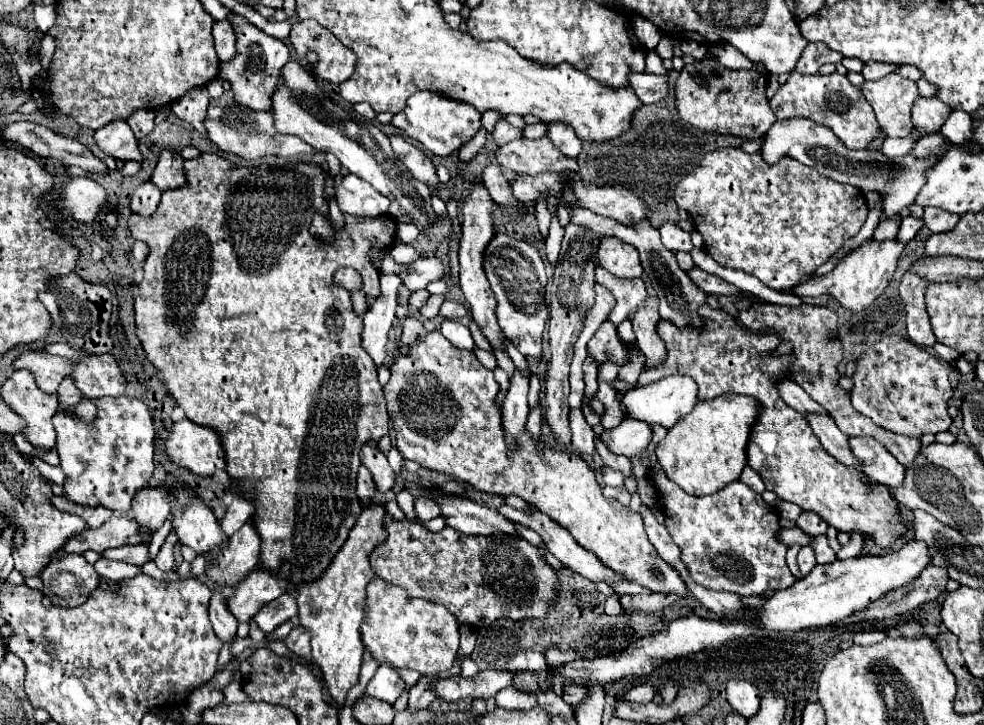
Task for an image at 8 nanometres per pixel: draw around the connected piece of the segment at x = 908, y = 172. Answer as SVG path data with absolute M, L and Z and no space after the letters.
M785 119L785 121L775 121L773 127L765 133L761 155L767 163L777 163L783 155L789 155L801 161L803 165L817 169L821 175L833 181L853 185L861 189L863 193L869 193L869 191L879 193L883 197L883 209L891 217L893 213L913 205L913 201L917 199L917 193L921 191L921 185L925 185L925 169L929 165L935 165L951 147L953 143L945 143L939 151L933 151L925 157L915 157L913 153L907 153L903 157L889 159L887 155L881 153L881 149L877 151L845 149L845 145L841 145L841 139L837 135L833 135L827 127L817 125L813 121Z

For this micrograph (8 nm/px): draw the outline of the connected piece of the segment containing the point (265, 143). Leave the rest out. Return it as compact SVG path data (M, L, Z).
M209 105L203 125L205 125L207 137L219 149L235 153L235 155L239 155L243 159L257 159L257 157L265 157L265 155L279 155L279 157L293 159L295 155L317 153L305 141L301 141L297 137L291 137L291 135L277 133L275 127L273 127L273 115L269 111L253 111L253 109L241 107L241 105L231 105L227 109L217 107L217 105Z

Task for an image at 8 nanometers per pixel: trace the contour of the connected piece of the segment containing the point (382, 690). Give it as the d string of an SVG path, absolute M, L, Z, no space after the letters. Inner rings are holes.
M381 665L377 669L377 673L373 675L373 679L369 681L365 693L375 697L375 699L381 699L381 701L395 703L399 699L399 695L403 693L403 687L405 685L403 685L401 677L397 675L397 671L393 671L391 667Z

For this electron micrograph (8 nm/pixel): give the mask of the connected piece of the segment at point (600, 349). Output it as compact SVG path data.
M605 321L587 343L587 353L595 359L597 367L601 367L603 361L613 361L617 367L623 367L629 361L631 345L619 337L617 327L611 321Z

